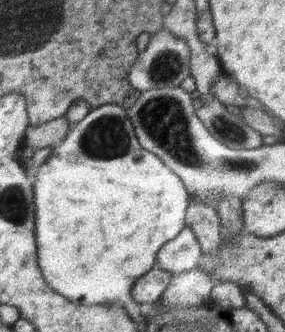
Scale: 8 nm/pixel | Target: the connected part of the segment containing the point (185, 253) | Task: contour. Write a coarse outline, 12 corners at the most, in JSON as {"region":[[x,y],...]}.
{"region":[[186,226],[158,252],[155,266],[180,274],[203,256]]}

